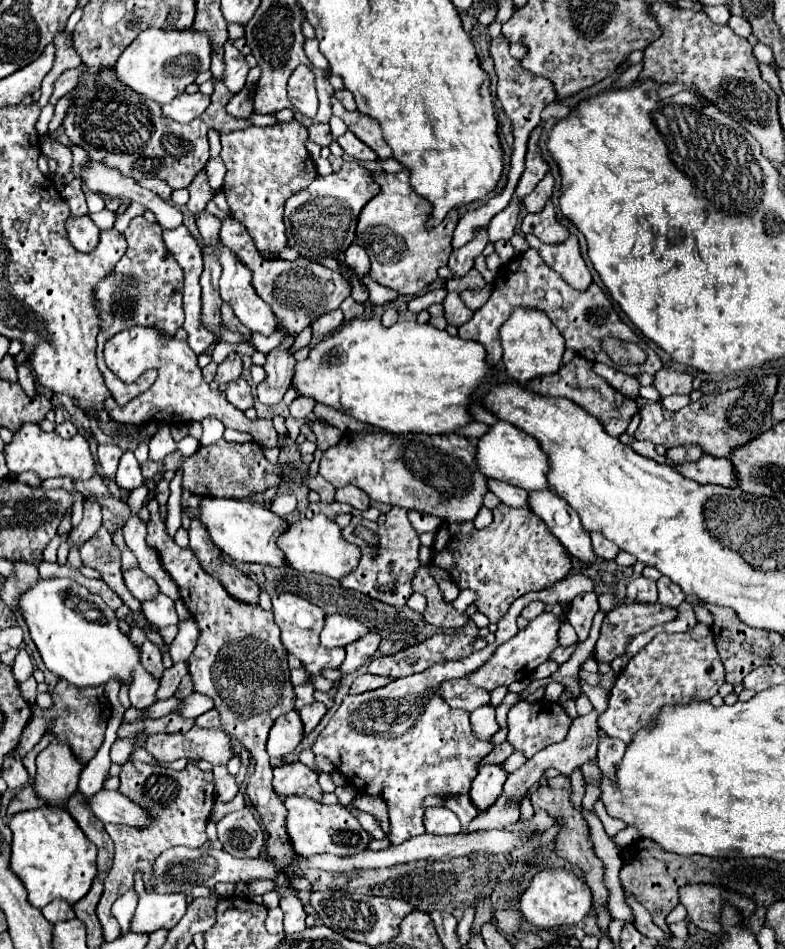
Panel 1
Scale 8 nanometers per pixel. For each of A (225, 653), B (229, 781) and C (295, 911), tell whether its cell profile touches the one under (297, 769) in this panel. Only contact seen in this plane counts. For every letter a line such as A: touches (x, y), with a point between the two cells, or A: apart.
A: touches (272, 784)
B: apart
C: apart

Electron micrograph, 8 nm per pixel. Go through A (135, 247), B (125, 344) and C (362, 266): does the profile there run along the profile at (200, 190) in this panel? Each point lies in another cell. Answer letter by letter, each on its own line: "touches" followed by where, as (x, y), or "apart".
A: apart
B: apart
C: apart

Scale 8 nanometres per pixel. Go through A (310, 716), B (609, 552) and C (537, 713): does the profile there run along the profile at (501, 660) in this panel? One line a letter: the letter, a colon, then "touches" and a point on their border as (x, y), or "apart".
A: apart
B: apart
C: apart

